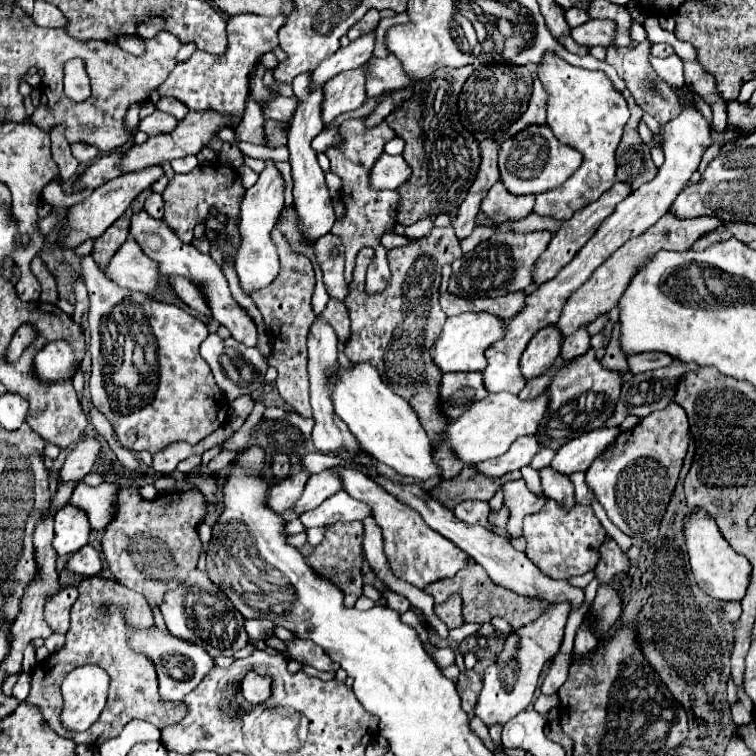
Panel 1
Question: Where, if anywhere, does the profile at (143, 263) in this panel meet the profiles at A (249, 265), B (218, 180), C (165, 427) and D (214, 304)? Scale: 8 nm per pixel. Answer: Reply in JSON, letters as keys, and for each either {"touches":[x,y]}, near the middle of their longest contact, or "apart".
{"A":"apart","B":"apart","C":{"touches":[121,285]},"D":{"touches":[146,254]}}

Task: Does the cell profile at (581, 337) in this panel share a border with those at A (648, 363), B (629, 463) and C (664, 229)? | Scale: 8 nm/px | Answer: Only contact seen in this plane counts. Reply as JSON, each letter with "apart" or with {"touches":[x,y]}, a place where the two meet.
{"A":"apart","B":"apart","C":{"touches":[575,331]}}

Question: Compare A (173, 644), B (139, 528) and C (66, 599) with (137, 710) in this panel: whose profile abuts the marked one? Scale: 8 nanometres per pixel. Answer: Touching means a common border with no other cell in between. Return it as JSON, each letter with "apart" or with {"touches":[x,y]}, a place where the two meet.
{"A":{"touches":[144,653]},"B":{"touches":[137,592]},"C":{"touches":[70,611]}}

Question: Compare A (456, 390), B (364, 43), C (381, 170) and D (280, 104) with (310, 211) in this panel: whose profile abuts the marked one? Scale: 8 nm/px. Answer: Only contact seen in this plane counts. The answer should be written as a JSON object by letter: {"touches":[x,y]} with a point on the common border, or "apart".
{"A":"apart","B":{"touches":[311,83]},"C":"apart","D":{"touches":[295,109]}}

